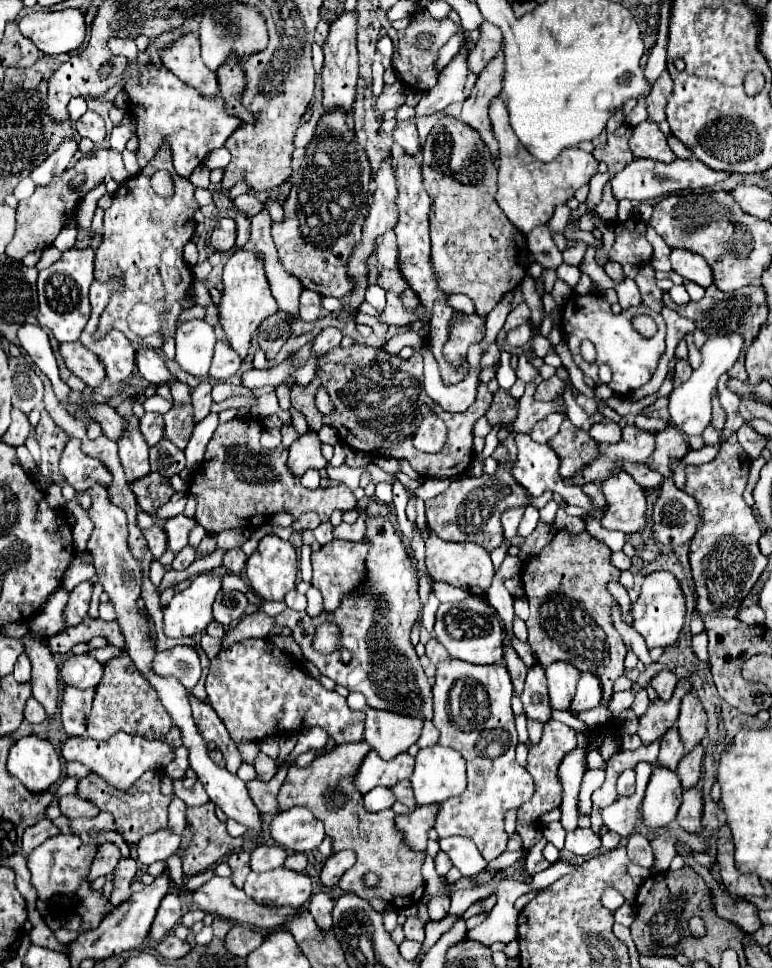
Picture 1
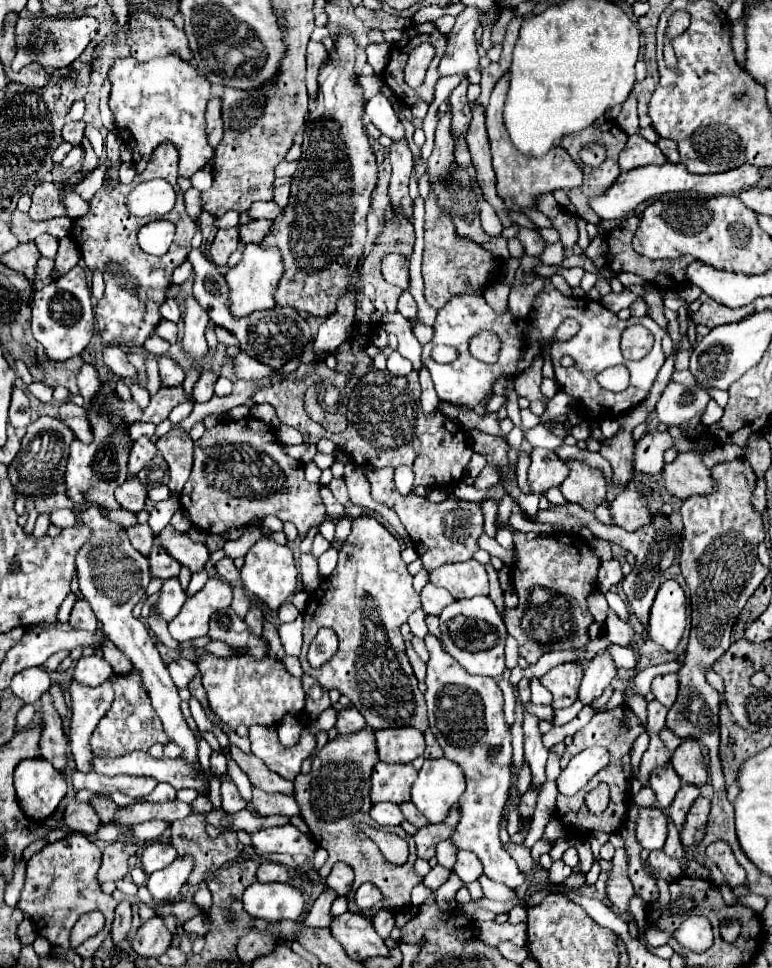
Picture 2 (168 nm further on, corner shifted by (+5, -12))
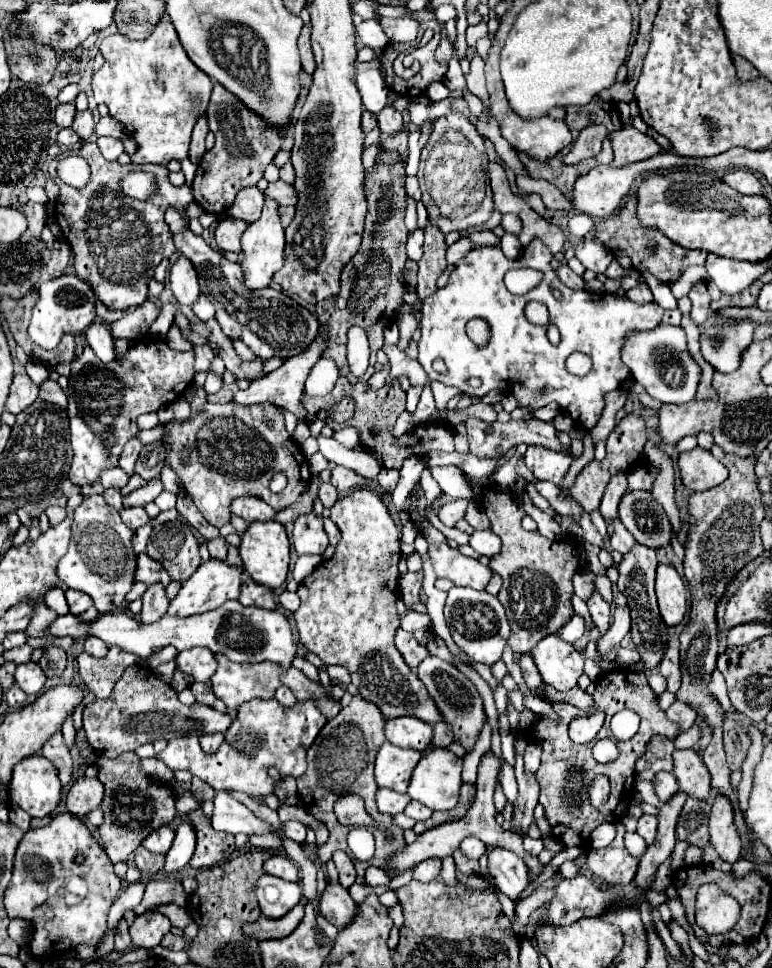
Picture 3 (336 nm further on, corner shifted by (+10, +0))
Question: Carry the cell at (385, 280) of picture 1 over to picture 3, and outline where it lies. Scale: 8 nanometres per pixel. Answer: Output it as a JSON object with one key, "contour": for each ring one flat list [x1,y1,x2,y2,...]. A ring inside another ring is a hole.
{"contour":[[380,150,376,162,370,170,366,170,364,192,368,200,368,212,364,218,364,234,362,246,356,256,342,270,340,292,316,304,316,316,320,324,326,328,326,350,324,358,332,358,338,370,346,370,346,332,350,326,362,326,368,332,372,358,370,366,376,364,376,352,382,348,384,338,382,332,388,324,394,322,398,308,402,306,402,294,406,292,404,280,404,262,406,262,406,240,408,230,404,226,404,210,406,210,406,192,404,192,404,160,398,152]]}

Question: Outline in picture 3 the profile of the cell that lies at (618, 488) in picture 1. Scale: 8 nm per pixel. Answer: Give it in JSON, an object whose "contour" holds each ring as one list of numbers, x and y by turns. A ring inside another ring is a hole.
{"contour":[[628,492,620,502,620,520,642,546,662,550,672,540,672,524,650,492]]}

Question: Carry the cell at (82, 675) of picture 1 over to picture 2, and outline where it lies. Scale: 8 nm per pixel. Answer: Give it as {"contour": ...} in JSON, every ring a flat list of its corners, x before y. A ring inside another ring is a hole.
{"contour":[[89,656,89,658,81,658,77,662,77,666,73,668,73,680,79,682,81,686,89,686,95,688,101,682,105,682,111,676,111,666,105,658,99,656]]}

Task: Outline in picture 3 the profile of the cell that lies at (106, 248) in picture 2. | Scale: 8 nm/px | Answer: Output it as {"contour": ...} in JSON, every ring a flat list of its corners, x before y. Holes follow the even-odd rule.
{"contour":[[94,142,84,144,80,150,58,154,50,162,48,174,60,186,60,196,56,200,54,214,64,238,70,242,74,254,72,266,76,276,86,280,98,294,100,302,112,310,132,310,140,306,148,298,148,280,154,276,154,268,164,258,176,252,172,234,168,232,168,224,164,222,164,212,168,206,182,210,186,204,190,204,194,200,190,186,172,186,168,180,168,168,164,166,122,166,118,162,110,162,102,156],[66,154,78,154,86,158,92,168,88,184,80,190,66,186,56,174,58,160,62,160],[134,170,152,172,156,178,158,190,148,200,128,198,120,190,120,180]]}

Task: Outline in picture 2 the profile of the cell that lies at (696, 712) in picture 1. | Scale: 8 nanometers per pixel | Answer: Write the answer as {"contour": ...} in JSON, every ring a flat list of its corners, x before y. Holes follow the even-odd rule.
{"contour":[[685,738,671,756,671,766,687,784,705,784,707,768,703,764,703,754,695,738]]}

